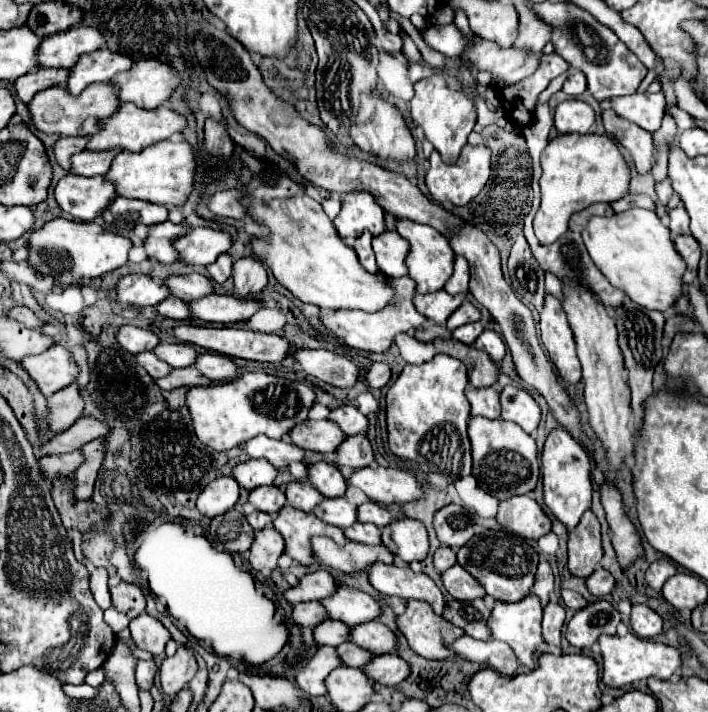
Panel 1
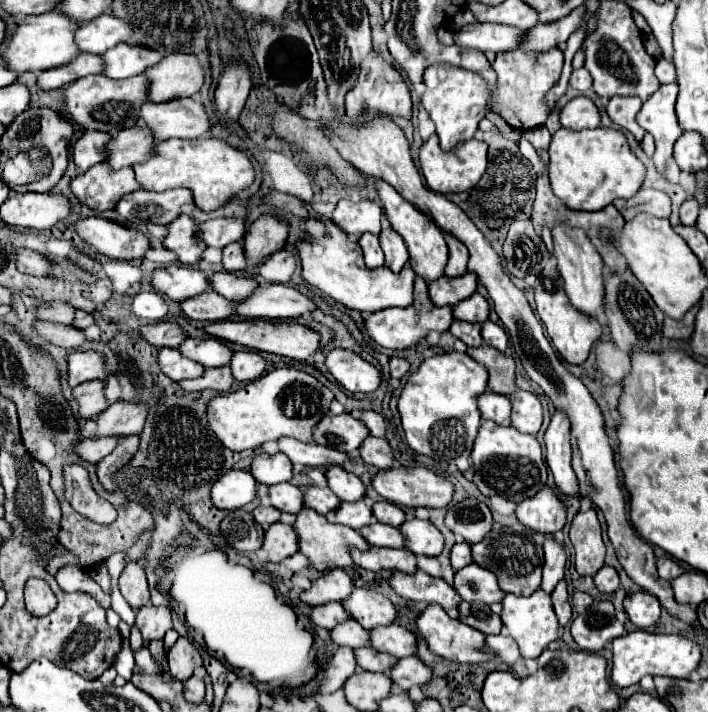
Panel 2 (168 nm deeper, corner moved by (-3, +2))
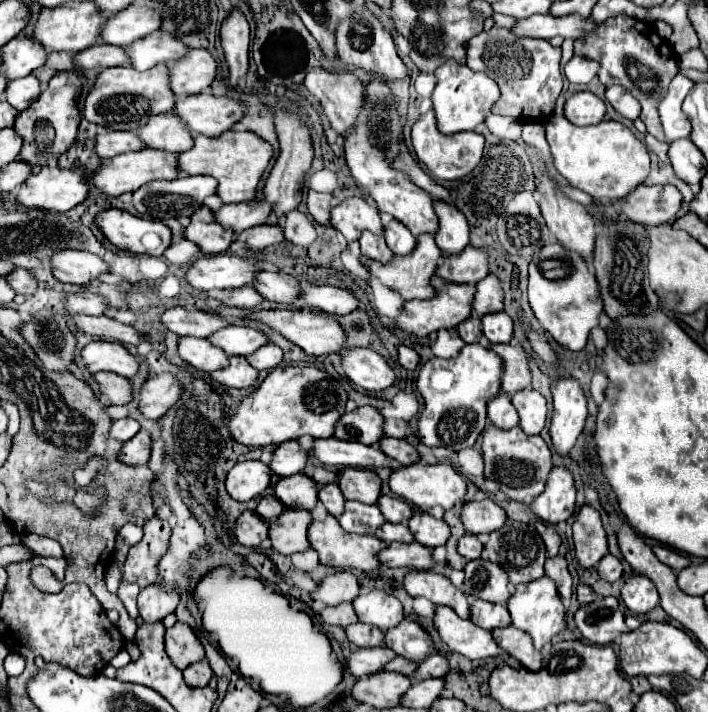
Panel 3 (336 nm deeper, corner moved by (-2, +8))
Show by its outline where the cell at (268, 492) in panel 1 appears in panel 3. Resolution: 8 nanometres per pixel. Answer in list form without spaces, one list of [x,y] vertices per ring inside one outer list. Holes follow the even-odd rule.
[[[306,474],[280,478],[280,482],[276,484],[276,496],[288,508],[312,510],[318,502],[316,482],[312,478],[308,478]]]

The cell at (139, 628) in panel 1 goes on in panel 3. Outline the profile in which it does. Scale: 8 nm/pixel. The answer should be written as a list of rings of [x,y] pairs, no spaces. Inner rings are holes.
[[[160,582],[146,586],[138,596],[138,608],[144,622],[158,622],[176,610],[180,602],[178,590],[174,586],[164,586]]]

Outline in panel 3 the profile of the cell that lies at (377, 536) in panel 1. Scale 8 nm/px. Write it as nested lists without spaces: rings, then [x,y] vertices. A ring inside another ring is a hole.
[[[386,522],[382,528],[378,528],[378,534],[374,534],[382,542],[414,542],[414,536],[406,524],[390,524]]]

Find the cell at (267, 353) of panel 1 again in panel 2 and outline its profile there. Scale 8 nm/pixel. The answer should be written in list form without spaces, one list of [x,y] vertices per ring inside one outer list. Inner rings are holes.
[[[221,320],[221,322],[211,322],[205,326],[205,332],[213,338],[225,340],[225,342],[235,342],[241,344],[249,350],[257,352],[269,352],[269,354],[279,354],[287,356],[291,360],[307,360],[317,348],[319,348],[319,334],[313,332],[307,326],[301,324],[287,324],[287,322],[269,322],[269,320]]]

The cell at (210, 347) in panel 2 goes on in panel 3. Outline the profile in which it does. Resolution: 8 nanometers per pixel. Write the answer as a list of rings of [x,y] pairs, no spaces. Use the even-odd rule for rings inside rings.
[[[228,326],[226,330],[218,330],[218,334],[212,334],[210,342],[222,346],[222,350],[226,350],[226,354],[230,356],[248,356],[258,348],[270,344],[270,338],[256,328]]]

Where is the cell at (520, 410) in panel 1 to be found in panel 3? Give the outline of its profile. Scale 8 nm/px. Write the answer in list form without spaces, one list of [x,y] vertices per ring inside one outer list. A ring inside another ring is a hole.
[[[526,388],[512,396],[512,404],[520,414],[520,428],[530,436],[540,434],[546,424],[546,412],[548,412],[544,396],[532,388]]]

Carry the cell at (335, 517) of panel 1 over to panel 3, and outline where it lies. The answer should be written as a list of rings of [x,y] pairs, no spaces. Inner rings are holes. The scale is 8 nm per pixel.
[[[346,502],[346,510],[338,518],[338,522],[346,532],[374,534],[386,522],[386,518],[382,516],[382,512],[376,504],[368,506],[362,502]]]

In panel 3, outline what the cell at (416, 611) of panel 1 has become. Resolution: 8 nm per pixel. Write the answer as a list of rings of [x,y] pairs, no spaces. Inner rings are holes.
[[[450,606],[436,608],[434,624],[448,648],[470,660],[502,654],[502,648],[498,648],[490,630],[484,630],[470,620],[462,620]]]

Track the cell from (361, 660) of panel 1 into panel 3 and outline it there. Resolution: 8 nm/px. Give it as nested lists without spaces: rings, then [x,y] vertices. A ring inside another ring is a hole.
[[[394,658],[392,662],[388,662],[386,664],[386,670],[392,670],[392,672],[400,672],[400,674],[404,674],[404,676],[412,676],[414,672],[416,672],[416,668],[418,668],[418,664],[414,664],[414,662],[410,662],[410,660],[406,660],[406,658]]]

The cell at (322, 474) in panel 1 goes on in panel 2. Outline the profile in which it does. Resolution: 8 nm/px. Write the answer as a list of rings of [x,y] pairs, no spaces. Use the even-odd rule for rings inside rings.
[[[329,466],[325,470],[327,476],[327,484],[329,488],[335,492],[335,496],[343,502],[355,502],[361,500],[365,494],[365,486],[363,482],[355,476],[345,472],[341,466]]]

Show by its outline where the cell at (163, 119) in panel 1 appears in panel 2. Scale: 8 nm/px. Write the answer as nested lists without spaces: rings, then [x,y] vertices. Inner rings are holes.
[[[177,98],[163,104],[145,102],[137,126],[149,128],[153,142],[163,142],[169,138],[199,138],[209,132],[211,124],[199,100]]]

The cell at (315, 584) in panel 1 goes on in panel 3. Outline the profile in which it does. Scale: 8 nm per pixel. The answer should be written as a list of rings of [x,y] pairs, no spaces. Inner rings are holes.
[[[338,570],[326,576],[320,586],[312,592],[312,600],[324,602],[326,606],[338,606],[342,602],[352,602],[360,594],[356,576],[350,570]]]

